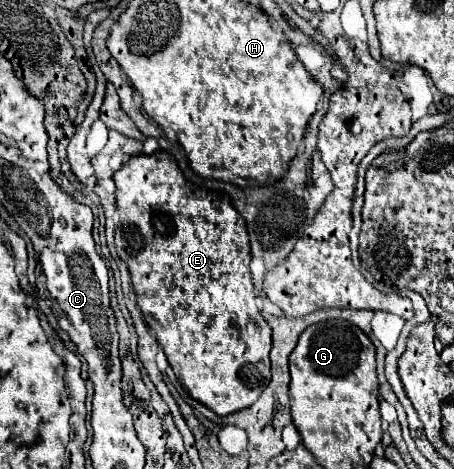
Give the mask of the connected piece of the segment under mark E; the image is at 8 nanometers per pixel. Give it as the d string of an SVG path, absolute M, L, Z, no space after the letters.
M165 150L149 156L131 156L129 162L115 172L113 180L117 184L115 194L119 212L115 230L117 254L131 272L137 306L167 354L177 380L191 398L219 416L251 406L271 382L271 326L255 304L249 270L249 234L243 216L239 216L225 192L189 186L175 158Z

